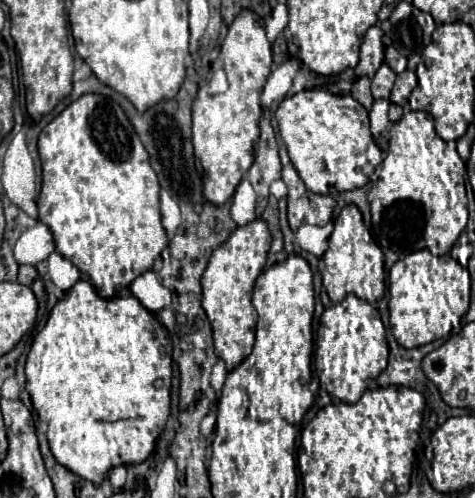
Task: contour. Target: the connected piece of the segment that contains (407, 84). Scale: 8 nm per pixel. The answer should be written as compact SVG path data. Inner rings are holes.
M404 70L402 74L398 74L396 82L394 82L394 88L392 88L392 94L390 94L390 102L406 104L408 96L416 88L416 84L418 84L418 78L412 70Z

